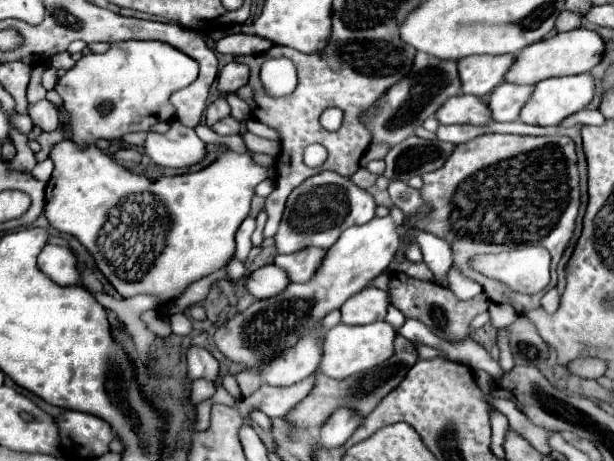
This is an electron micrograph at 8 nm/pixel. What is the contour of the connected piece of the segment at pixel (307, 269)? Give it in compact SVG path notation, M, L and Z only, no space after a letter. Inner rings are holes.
M306 247L298 253L290 253L290 255L276 255L274 265L278 265L280 269L286 271L286 275L290 277L290 281L294 283L306 283L318 269L322 257L324 257L324 249L316 249L316 247Z

